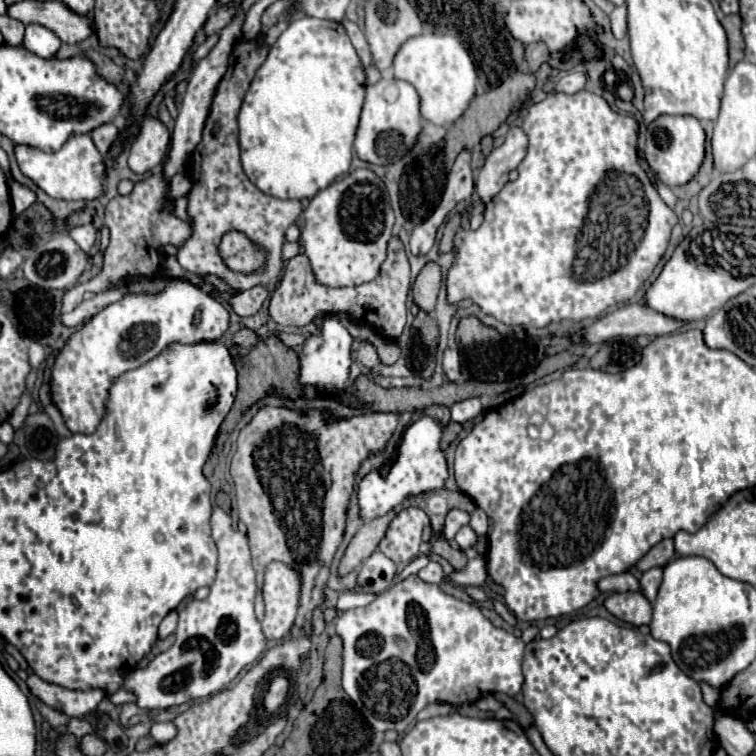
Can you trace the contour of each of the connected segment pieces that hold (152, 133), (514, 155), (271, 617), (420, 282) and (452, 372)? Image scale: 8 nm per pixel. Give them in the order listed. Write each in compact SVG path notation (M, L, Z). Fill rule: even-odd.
M145 115L131 143L129 167L135 173L145 173L149 169L155 169L163 161L169 149L169 141L171 141L171 135L167 127L157 117Z
M511 127L505 143L501 147L495 147L489 153L475 181L475 193L483 203L489 203L503 189L503 185L507 183L509 171L517 169L525 153L527 153L525 133L519 127Z
M279 561L269 563L265 567L261 593L265 601L263 633L267 639L281 639L283 635L289 633L299 609L301 593L299 571Z
M435 261L425 263L425 267L419 271L417 281L415 281L413 289L411 289L415 303L423 311L431 311L435 307L435 301L437 301L437 293L439 293L441 283L443 283L441 267Z
M447 349L443 353L443 371L449 377L449 381L457 381L461 377L461 361L457 349Z

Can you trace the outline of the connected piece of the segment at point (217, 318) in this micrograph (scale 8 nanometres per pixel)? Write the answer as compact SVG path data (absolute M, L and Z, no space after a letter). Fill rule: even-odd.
M169 279L165 289L155 295L127 293L127 297L107 305L95 317L91 317L79 331L75 331L69 337L65 347L59 351L55 367L53 367L53 379L51 379L53 403L59 407L71 433L93 433L99 421L105 417L105 403L109 397L109 387L119 375L151 361L171 343L185 345L185 343L195 343L195 341L217 341L223 337L227 329L229 329L229 311L223 307L223 303L203 293L201 289L191 285L187 279ZM195 311L201 311L199 325L193 325Z

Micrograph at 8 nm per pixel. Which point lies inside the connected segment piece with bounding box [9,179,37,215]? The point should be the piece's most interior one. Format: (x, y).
(22, 197)

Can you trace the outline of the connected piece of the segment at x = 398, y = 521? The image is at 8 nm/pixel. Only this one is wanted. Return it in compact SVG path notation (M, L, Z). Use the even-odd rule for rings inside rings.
M405 507L389 523L387 533L377 549L397 565L405 565L419 555L421 533L425 525L429 525L429 517L425 511L417 507Z

